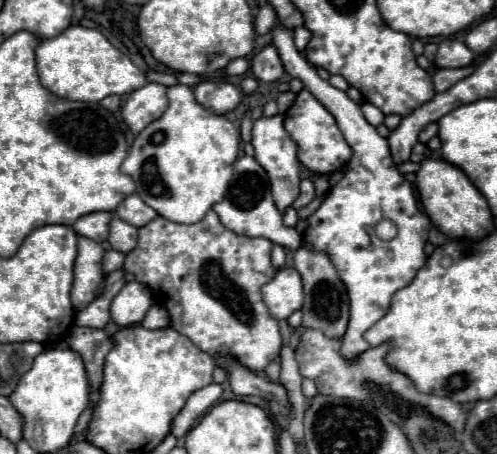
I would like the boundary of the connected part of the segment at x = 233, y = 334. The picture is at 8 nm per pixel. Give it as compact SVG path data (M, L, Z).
M210 210L204 220L196 224L176 224L156 216L138 230L138 246L126 254L124 268L126 272L132 272L138 282L150 286L156 302L168 310L176 332L188 336L200 350L212 354L214 358L232 356L252 372L262 372L274 358L278 358L282 346L278 320L270 316L260 296L260 288L276 274L270 250L272 242L266 238L238 236L224 228L214 210Z

